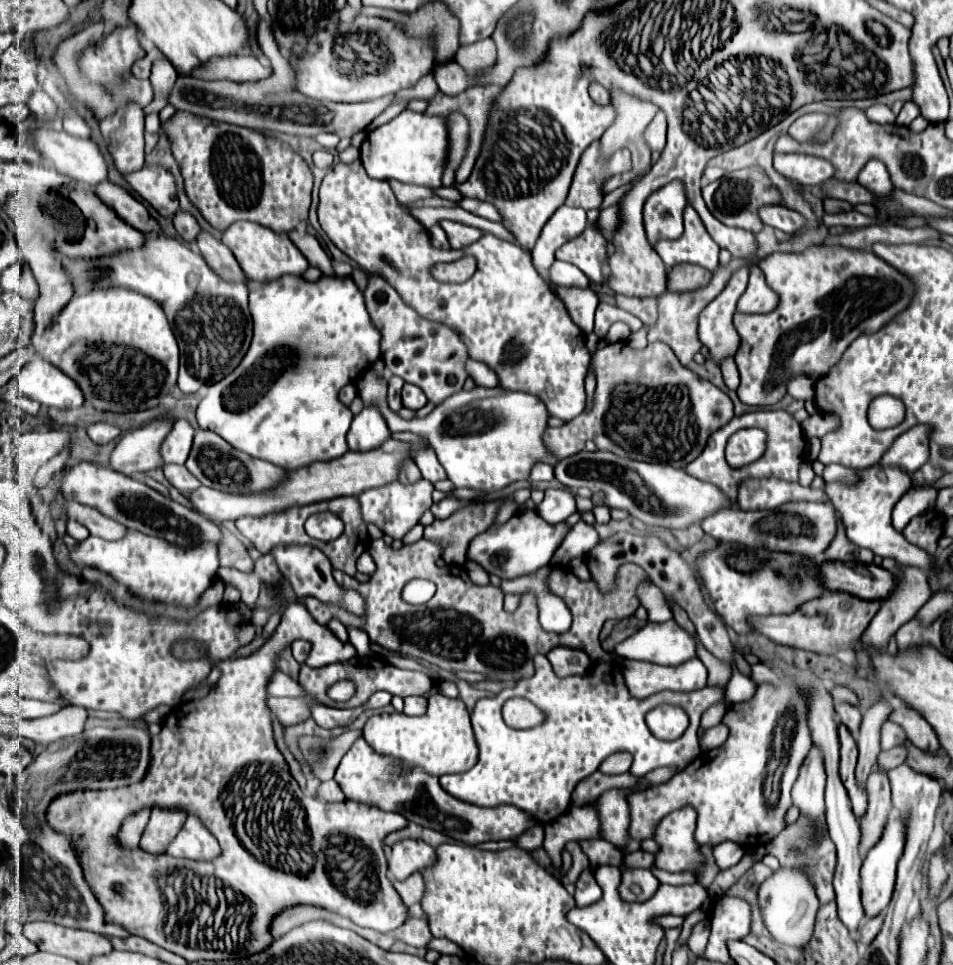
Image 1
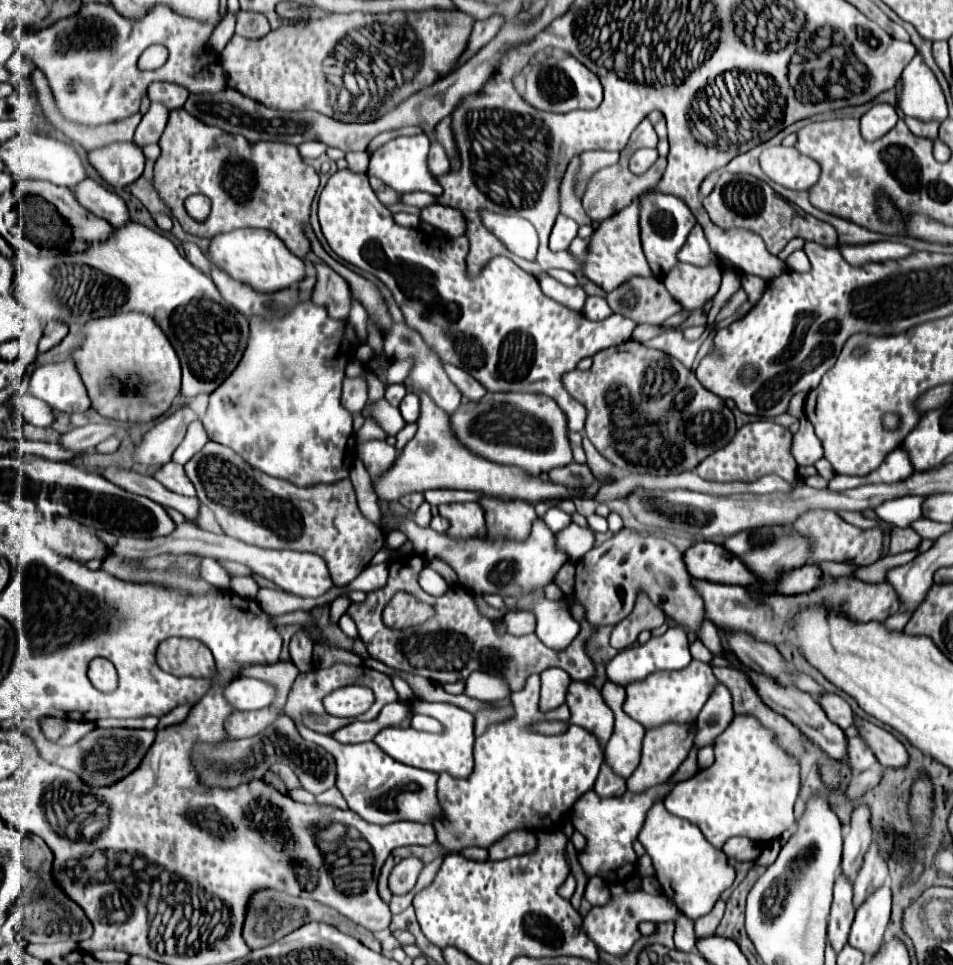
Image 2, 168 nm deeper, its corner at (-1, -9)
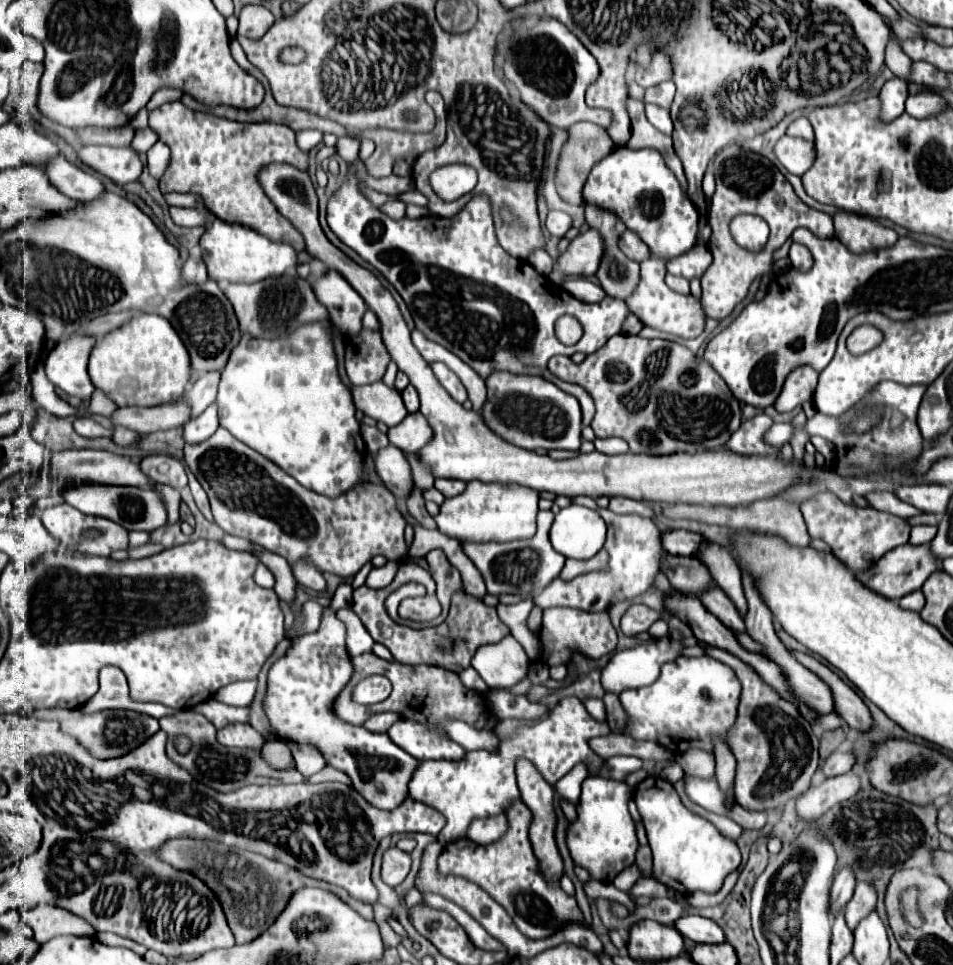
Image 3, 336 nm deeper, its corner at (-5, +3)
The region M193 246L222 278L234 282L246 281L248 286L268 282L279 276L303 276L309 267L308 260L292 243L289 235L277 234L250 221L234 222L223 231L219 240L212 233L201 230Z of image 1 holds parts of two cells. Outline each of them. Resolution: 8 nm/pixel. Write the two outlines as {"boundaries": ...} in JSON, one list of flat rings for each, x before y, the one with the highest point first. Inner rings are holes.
{"boundaries":[[[234,222,234,224,223,231,221,242,228,246,236,257,248,286,268,282,279,276,303,276,309,267,308,260,298,250,298,247,292,243,289,235,277,234,255,222]],[[201,230,193,246,222,278,234,282,245,281,236,257,221,239,218,240,212,233]]]}

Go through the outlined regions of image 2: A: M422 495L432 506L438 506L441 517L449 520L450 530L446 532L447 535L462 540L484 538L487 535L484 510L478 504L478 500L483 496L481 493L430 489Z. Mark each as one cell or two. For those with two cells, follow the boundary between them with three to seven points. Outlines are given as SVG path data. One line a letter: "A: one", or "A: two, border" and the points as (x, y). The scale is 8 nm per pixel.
A: two, border (477, 502), (458, 501), (442, 503), (438, 506)

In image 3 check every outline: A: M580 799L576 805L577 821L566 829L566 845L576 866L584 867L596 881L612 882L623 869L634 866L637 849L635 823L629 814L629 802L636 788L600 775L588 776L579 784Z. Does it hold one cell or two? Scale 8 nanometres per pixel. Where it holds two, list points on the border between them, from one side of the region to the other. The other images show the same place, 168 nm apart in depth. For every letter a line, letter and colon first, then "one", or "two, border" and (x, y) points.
A: one

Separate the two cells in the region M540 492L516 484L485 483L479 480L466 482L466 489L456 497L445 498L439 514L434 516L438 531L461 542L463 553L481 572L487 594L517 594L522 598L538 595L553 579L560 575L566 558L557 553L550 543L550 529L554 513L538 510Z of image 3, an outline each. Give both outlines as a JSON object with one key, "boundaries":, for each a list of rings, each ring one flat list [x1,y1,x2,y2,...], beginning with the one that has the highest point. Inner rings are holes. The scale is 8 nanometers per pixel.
{"boundaries":[[[479,480,466,482,466,489,456,497,445,498,439,514,434,516,438,531,452,539,474,542,505,543,533,537,536,533,536,518,538,518,538,502,540,492,516,484,485,483]],[[538,510,536,533,528,539,498,542,462,541,463,553,471,559,477,570,481,572,487,594,517,594,522,598,538,595,553,579,560,575,566,558,557,553,550,543,550,529,554,520,550,510]]]}

